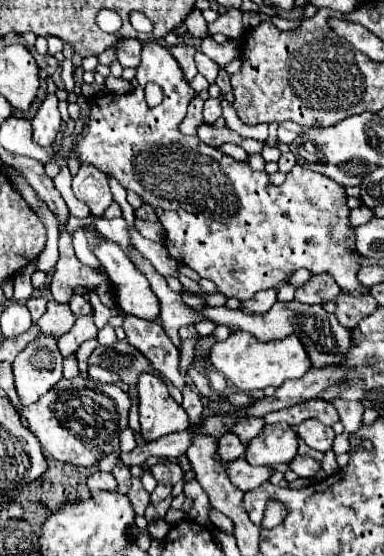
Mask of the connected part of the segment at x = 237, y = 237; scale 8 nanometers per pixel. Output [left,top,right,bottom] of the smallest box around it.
[77,43,367,301]

